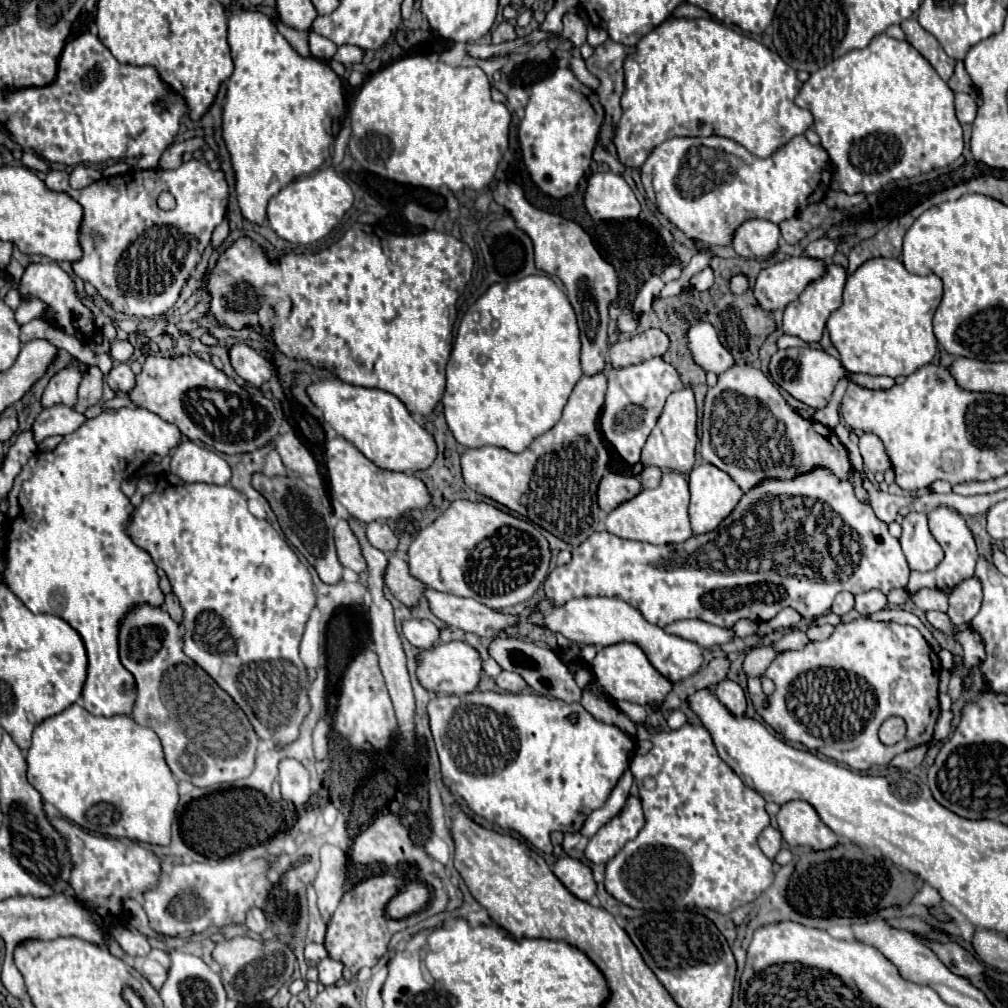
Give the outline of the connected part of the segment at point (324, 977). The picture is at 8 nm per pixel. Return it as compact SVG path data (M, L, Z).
M326 957L324 961L320 961L316 965L316 969L318 969L318 981L324 987L334 985L334 983L338 983L342 979L342 965L338 961L332 961L330 957Z

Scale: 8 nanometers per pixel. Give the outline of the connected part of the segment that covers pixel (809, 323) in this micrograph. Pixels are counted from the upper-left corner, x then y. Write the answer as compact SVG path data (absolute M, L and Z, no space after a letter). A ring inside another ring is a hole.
M828 263L826 273L820 279L808 283L808 287L802 291L802 295L784 309L784 327L782 327L784 333L802 337L804 341L810 341L810 343L818 343L826 329L828 317L842 305L842 291L844 291L846 279L848 279L848 275L842 265Z

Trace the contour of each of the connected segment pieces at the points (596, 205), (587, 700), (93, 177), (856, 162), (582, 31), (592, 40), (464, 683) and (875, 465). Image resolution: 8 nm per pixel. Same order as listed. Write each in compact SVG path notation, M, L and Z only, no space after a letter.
M612 171L592 173L584 195L584 205L592 219L632 219L640 213L640 203L624 177Z
M584 689L584 697L582 697L580 703L582 703L584 709L588 709L598 721L616 725L616 727L624 729L624 733L628 733L628 735L636 735L636 723L634 723L628 715L624 715L618 707L608 705L608 701L600 701L598 697L592 697L592 691L590 691L590 689Z
M78 165L78 167L74 167L72 173L70 173L70 185L72 185L74 189L84 189L84 187L92 185L92 183L98 181L98 179L102 179L100 171L96 171L96 169L92 169L92 167L86 167L86 165Z
M884 33L876 35L868 47L848 51L812 73L796 95L796 105L808 109L814 117L814 131L834 167L832 189L848 195L874 193L890 181L912 179L946 167L962 155L962 127L954 113L952 89L908 41L898 41Z
M568 13L568 17L563 18L562 35L572 41L576 47L580 47L582 43L586 43L586 23L580 15L576 13Z
M590 26L587 31L587 43L590 44L592 47L597 47L598 45L604 43L609 36L607 32L600 28Z
M462 641L440 643L430 651L420 653L418 661L418 679L428 691L444 691L446 695L464 695L478 687L482 677L482 659L480 653Z
M864 433L860 437L860 453L862 453L862 459L864 459L864 467L870 471L870 473L884 473L886 469L892 467L888 455L886 455L886 449L882 445L882 441L872 435L872 433Z

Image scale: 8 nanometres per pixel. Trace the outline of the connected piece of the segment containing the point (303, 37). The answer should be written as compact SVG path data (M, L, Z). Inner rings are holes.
M276 21L276 27L278 31L284 35L284 39L300 53L300 55L310 55L308 51L308 31L296 31L296 29L290 29L286 27L282 21Z

